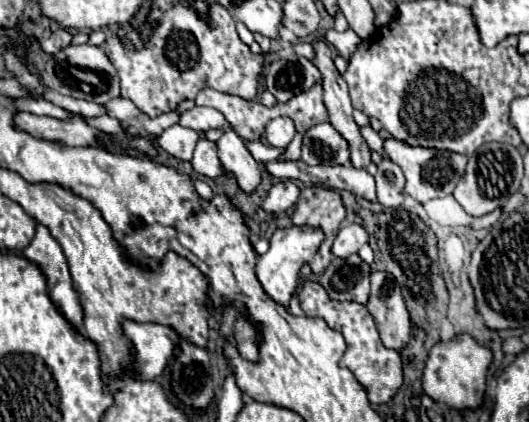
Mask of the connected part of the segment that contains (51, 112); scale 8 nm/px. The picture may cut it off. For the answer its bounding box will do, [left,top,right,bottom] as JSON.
[16,100,72,118]

